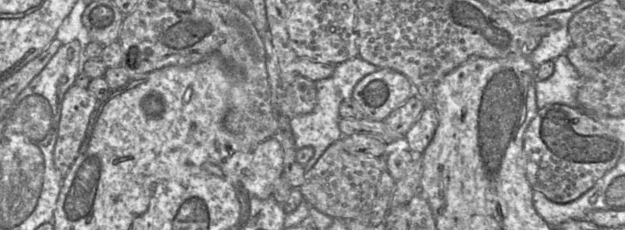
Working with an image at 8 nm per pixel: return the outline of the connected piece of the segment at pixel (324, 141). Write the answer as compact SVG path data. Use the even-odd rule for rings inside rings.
M359 56L346 60L335 66L333 74L325 79L315 82L317 96L316 105L312 112L297 115L291 118L290 125L297 150L310 146L314 149L314 154L304 166L305 172L309 171L325 152L325 150L335 141L342 137L339 129L339 107L343 100L352 99L352 93L357 83L365 76L377 71L379 67L373 65Z

